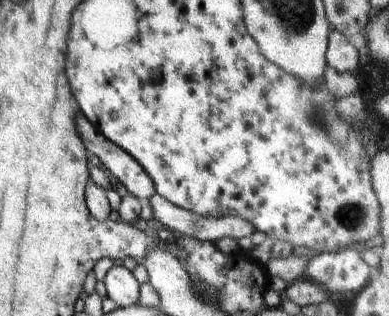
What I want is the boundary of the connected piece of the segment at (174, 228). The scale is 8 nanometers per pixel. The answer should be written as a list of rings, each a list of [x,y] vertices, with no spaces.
[[[155,193],[150,197],[153,219],[170,229],[175,235],[193,237],[199,241],[217,241],[223,238],[241,239],[255,232],[253,223],[241,217],[198,216],[169,203],[167,199]]]

